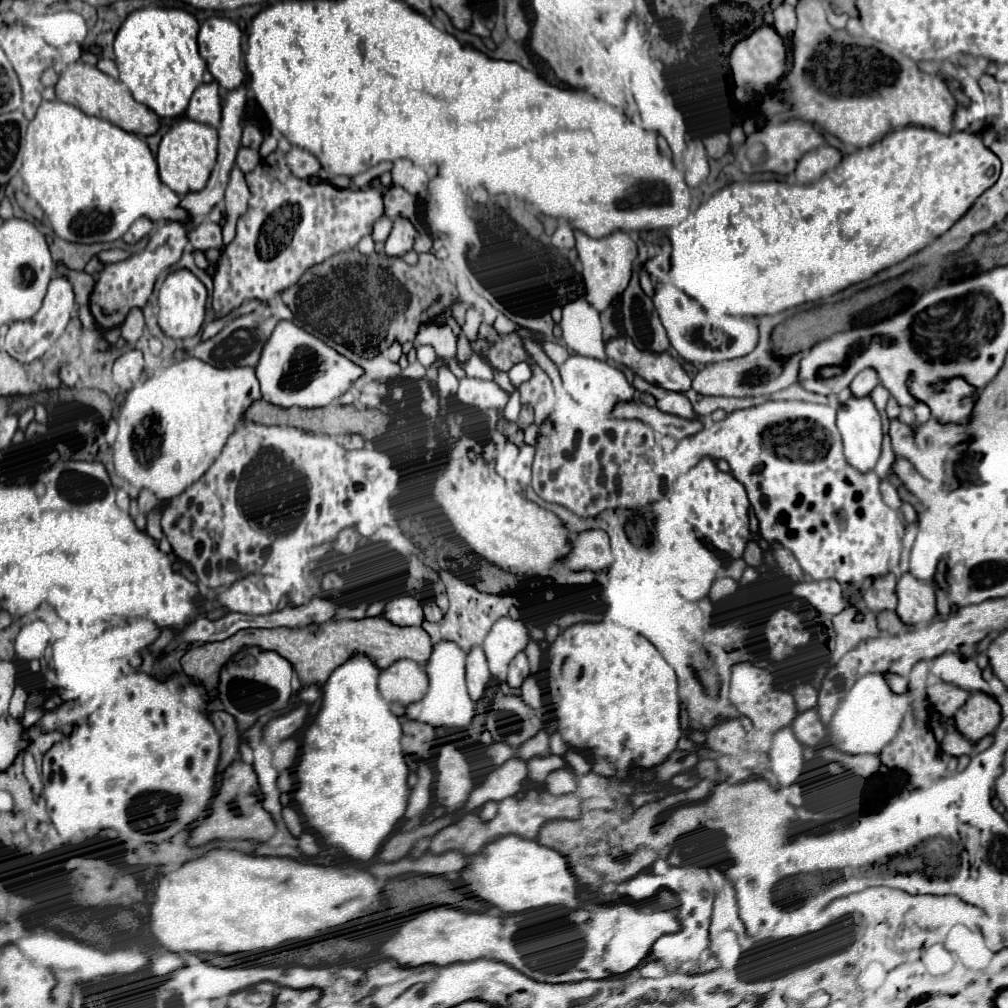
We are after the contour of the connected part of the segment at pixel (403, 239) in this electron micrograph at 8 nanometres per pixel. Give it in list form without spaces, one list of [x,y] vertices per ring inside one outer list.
[[[397,218],[393,222],[393,230],[389,234],[389,238],[385,240],[385,254],[387,256],[403,256],[413,248],[413,240],[415,240],[415,228],[407,218]]]

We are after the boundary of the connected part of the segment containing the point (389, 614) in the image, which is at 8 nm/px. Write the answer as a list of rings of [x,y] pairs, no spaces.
[[[399,596],[399,598],[395,598],[395,600],[391,600],[391,602],[387,604],[383,616],[385,616],[389,622],[397,624],[397,626],[421,626],[421,624],[423,624],[423,610],[421,610],[421,622],[419,622],[419,608],[421,608],[421,606],[419,606],[419,602],[417,602],[413,596]]]

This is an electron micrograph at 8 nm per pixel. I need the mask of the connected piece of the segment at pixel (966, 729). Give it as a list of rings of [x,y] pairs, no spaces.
[[[981,692],[969,694],[967,702],[955,712],[955,730],[965,738],[965,740],[981,740],[997,728],[1001,720],[1001,708],[999,704]]]

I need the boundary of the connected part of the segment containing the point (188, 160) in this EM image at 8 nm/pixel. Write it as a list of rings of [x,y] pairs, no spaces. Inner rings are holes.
[[[181,118],[159,142],[157,150],[159,178],[179,196],[185,196],[189,192],[199,192],[209,180],[209,174],[215,166],[215,158],[217,158],[217,130],[207,124]]]

